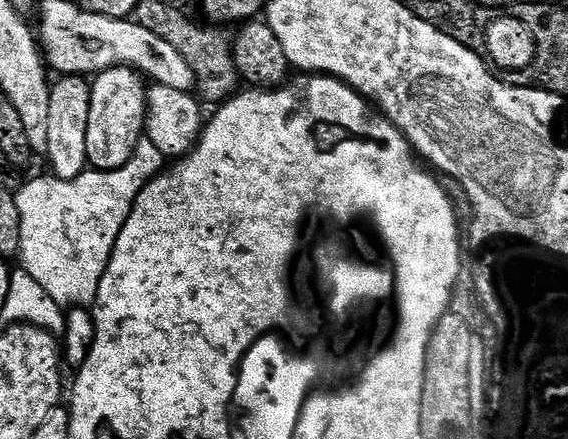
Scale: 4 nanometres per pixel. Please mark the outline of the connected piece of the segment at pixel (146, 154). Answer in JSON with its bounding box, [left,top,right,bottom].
[16,138,167,307]

